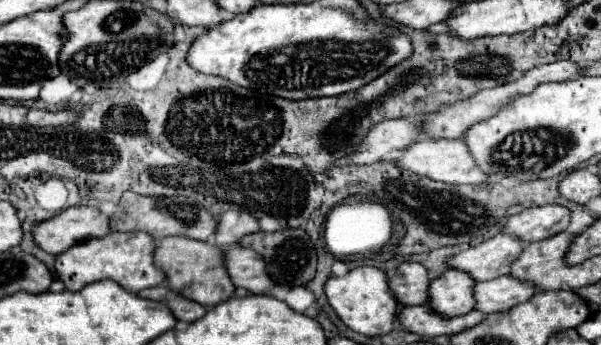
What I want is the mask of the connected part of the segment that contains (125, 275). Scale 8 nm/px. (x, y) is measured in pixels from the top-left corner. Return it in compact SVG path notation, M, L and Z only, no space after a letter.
M110 232L98 240L84 240L82 244L74 244L74 248L58 254L54 262L56 276L70 292L76 292L78 288L98 280L114 280L130 292L160 286L164 284L164 274L154 266L154 246L156 242L144 232Z

